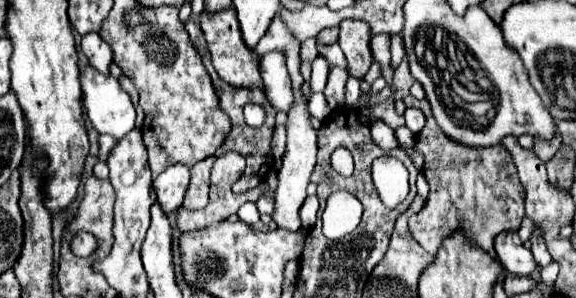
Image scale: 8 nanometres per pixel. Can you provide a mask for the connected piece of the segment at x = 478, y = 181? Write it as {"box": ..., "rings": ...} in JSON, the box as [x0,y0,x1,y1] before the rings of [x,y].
{"box":[404,94,524,255],"rings":[[[409,94],[404,102],[407,108],[420,109],[426,117],[424,129],[416,135],[416,151],[424,157],[424,173],[430,185],[430,195],[426,207],[408,221],[412,237],[428,253],[436,255],[444,235],[456,227],[464,227],[470,239],[474,239],[488,253],[496,255],[492,247],[494,237],[508,229],[518,231],[524,219],[524,189],[520,185],[512,155],[504,149],[504,145],[488,149],[464,149],[462,145],[448,141],[448,137],[436,129],[436,121],[426,99],[418,100]]]}

